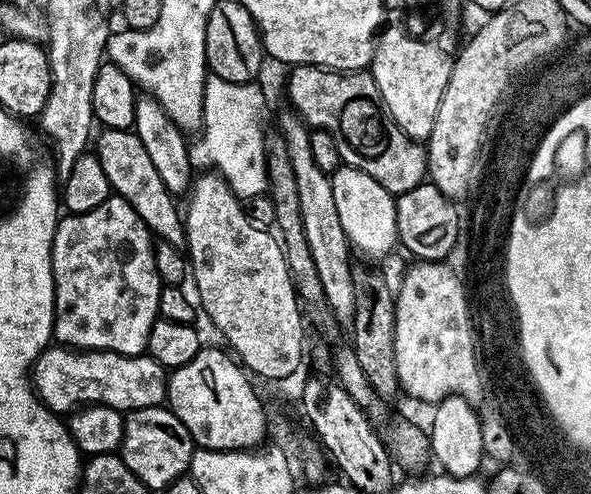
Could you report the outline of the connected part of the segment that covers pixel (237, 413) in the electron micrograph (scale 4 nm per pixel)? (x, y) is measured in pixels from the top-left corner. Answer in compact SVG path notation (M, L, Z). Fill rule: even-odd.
M203 346L192 362L173 369L166 381L165 403L188 426L188 434L192 434L197 447L210 448L213 452L253 450L267 439L267 409L239 361L223 352Z

